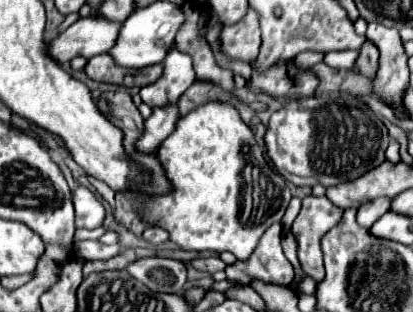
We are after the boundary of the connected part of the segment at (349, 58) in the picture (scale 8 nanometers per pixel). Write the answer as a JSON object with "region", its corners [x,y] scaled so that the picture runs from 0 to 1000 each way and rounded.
{"region":[[[816,163],[816,170],[787,170],[787,202],[797,202],[801,215],[816,215],[816,221],[855,221],[860,215],[860,196],[864,196],[864,176],[869,163]]]}

